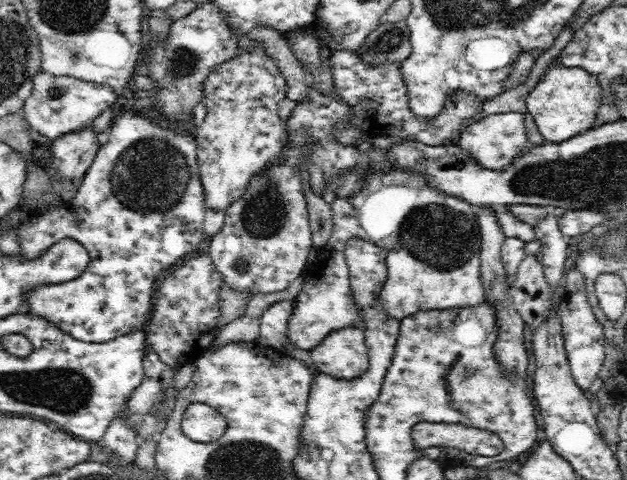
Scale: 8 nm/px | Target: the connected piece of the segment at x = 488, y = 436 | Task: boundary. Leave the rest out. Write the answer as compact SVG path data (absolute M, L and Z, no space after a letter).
M423 421L411 428L415 450L435 446L458 448L471 455L496 456L503 452L503 440L487 429L455 423L432 423Z

